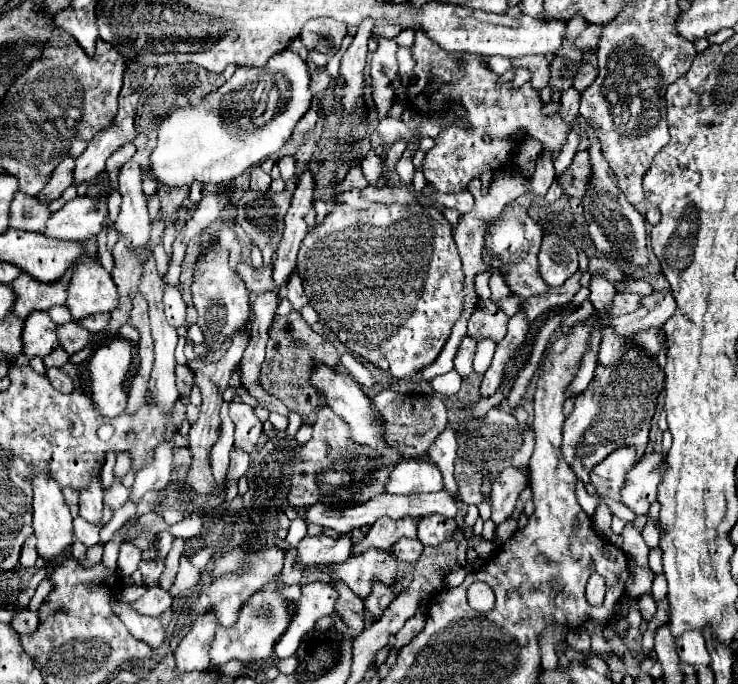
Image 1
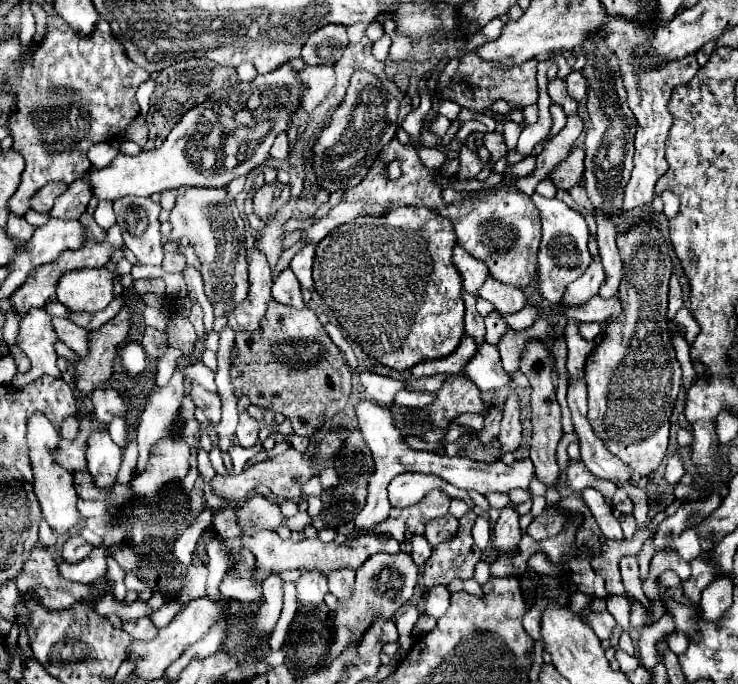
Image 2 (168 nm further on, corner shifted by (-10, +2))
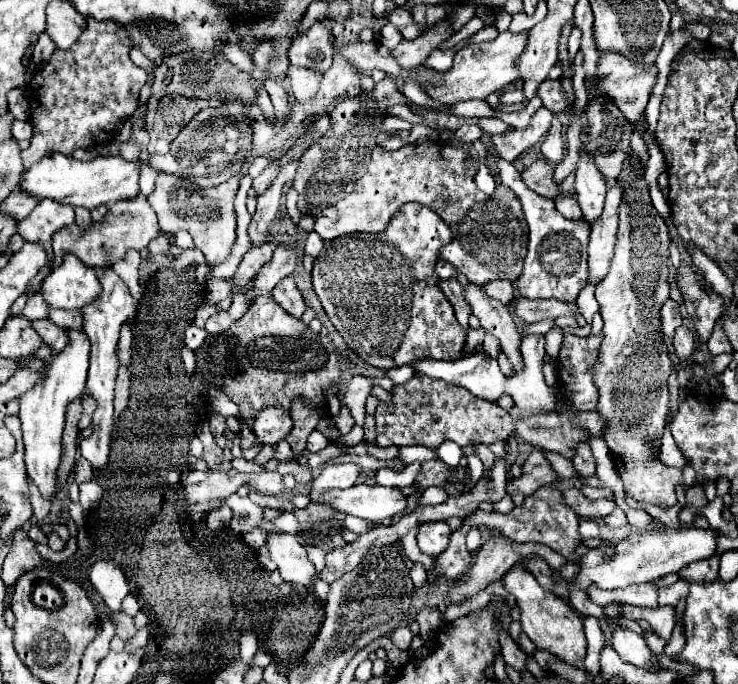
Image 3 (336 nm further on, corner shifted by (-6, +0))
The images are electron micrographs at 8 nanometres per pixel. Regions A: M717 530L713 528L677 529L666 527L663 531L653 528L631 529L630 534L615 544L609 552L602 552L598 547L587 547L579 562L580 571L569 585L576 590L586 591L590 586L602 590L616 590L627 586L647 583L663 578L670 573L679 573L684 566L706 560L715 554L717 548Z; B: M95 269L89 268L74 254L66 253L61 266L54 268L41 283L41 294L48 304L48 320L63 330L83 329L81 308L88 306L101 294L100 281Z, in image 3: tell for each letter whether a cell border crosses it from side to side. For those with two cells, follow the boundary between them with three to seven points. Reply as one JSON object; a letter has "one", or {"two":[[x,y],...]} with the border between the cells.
{"A":"one","B":{"two":[[49,307],[65,308],[68,310],[80,309]]}}

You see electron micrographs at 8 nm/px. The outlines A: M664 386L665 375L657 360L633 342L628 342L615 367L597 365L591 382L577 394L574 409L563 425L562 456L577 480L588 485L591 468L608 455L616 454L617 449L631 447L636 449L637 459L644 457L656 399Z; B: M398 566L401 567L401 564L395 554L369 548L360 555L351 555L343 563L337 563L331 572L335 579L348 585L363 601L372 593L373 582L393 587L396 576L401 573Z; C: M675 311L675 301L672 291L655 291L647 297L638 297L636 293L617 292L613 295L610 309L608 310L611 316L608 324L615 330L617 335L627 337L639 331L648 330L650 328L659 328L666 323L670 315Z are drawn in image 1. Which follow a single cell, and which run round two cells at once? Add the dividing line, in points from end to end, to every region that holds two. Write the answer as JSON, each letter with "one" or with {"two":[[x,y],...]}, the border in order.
{"A":"one","B":"one","C":{"two":[[640,298],[638,300],[638,307],[634,311],[611,317]]}}

